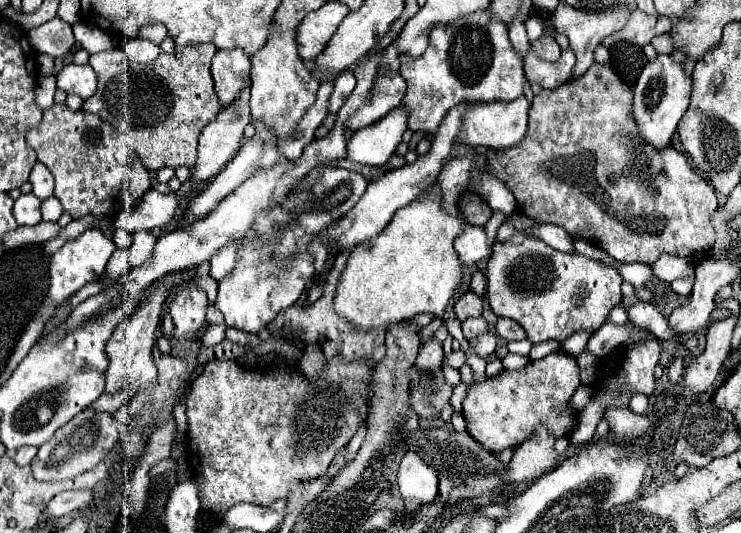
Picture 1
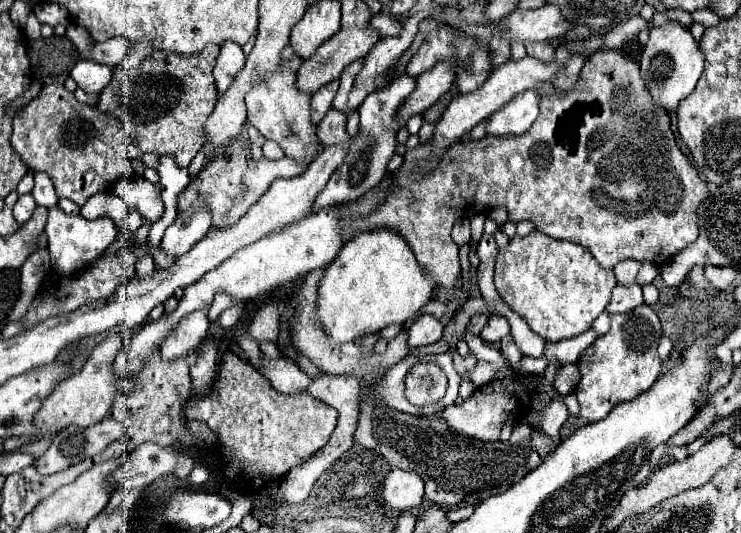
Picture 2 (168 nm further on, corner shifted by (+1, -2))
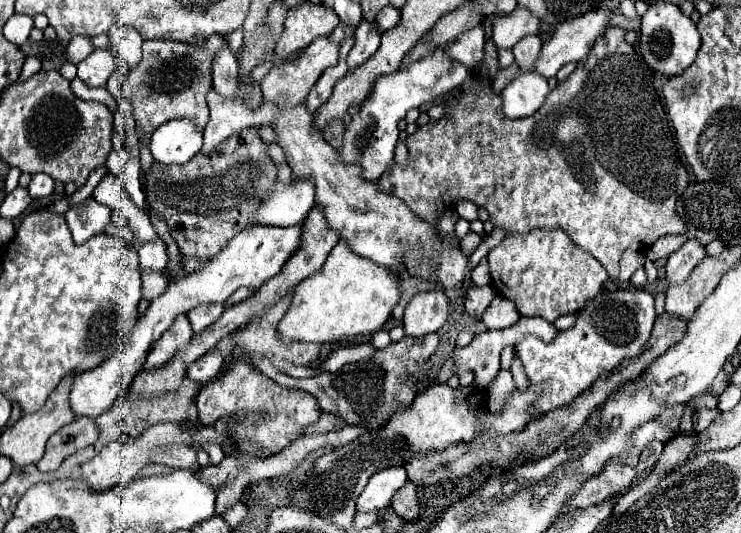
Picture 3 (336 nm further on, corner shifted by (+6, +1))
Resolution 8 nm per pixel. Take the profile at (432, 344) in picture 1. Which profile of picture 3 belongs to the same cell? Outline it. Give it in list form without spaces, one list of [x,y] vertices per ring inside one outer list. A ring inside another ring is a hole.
[[[442,288],[416,294],[404,310],[406,336],[424,336],[436,332],[450,314],[450,300]]]

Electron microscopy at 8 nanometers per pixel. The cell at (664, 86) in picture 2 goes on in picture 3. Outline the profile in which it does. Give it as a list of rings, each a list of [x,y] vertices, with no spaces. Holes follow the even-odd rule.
[[[656,2],[642,16],[638,42],[640,42],[640,52],[652,70],[658,70],[666,76],[676,76],[682,74],[682,70],[696,60],[700,48],[700,34],[696,30],[696,24],[690,20],[690,16],[682,14],[682,10],[676,4]]]

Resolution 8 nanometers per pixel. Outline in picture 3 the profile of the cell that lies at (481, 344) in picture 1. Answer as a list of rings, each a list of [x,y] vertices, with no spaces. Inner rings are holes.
[[[496,296],[496,298],[490,302],[490,306],[486,308],[486,312],[484,312],[484,316],[482,316],[482,322],[486,324],[486,328],[502,330],[502,328],[512,326],[518,318],[520,318],[520,314],[518,314],[518,310],[516,310],[516,304],[512,304],[508,298]]]

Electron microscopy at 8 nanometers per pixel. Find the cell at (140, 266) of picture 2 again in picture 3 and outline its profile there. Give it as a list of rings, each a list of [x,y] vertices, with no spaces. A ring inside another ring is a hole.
[[[152,272],[152,274],[142,274],[142,298],[144,300],[154,300],[158,298],[168,286],[168,278],[162,272]]]

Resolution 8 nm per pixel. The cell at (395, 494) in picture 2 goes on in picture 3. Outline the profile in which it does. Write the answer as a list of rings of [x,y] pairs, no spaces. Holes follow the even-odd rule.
[[[392,466],[376,472],[368,484],[364,486],[362,494],[356,500],[356,510],[358,512],[372,512],[372,510],[382,510],[390,504],[392,496],[404,482],[408,480],[408,474],[404,466]]]

